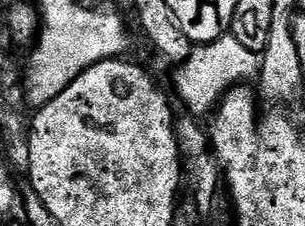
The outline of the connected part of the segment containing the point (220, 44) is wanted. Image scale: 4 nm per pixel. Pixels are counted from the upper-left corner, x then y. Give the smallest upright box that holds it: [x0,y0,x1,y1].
[174,32,259,115]

